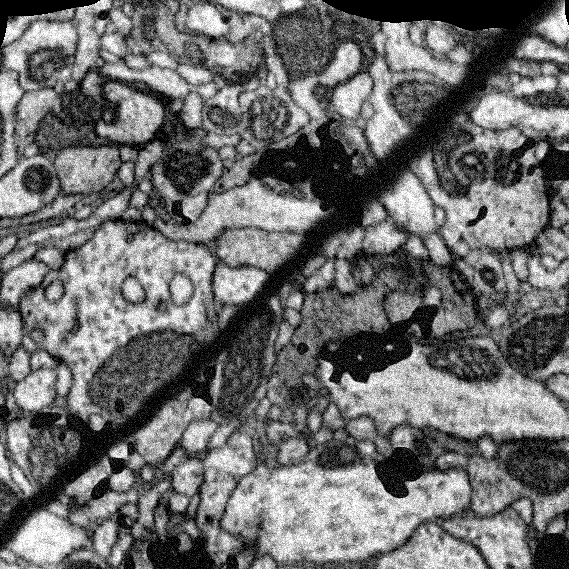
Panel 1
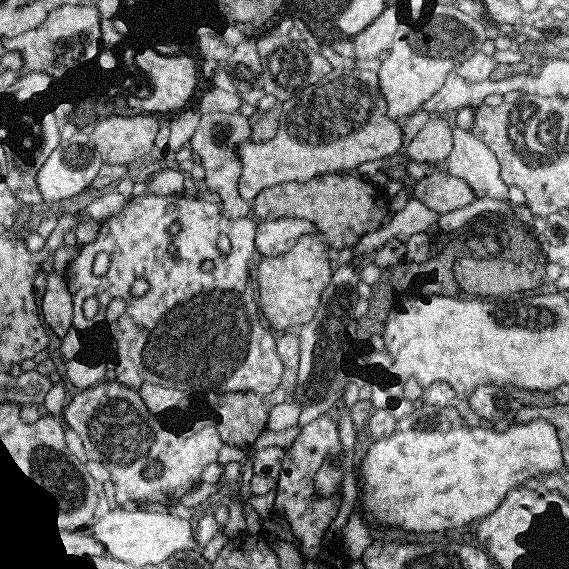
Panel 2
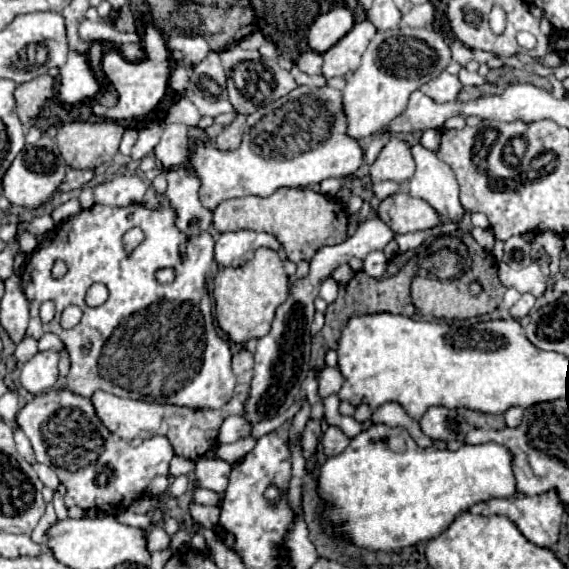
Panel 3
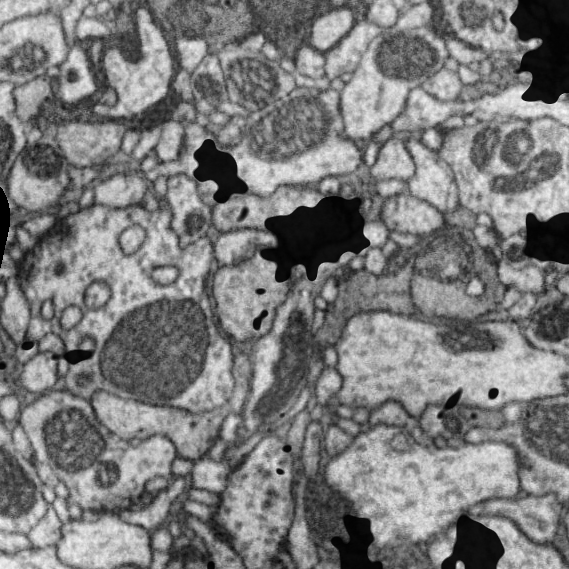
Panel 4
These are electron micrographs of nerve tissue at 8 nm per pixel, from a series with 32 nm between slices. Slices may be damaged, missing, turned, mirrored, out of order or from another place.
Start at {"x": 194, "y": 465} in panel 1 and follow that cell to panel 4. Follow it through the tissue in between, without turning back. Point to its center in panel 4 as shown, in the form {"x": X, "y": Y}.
{"x": 208, "y": 475}

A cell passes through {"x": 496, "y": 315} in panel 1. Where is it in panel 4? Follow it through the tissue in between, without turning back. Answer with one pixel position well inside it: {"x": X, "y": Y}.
{"x": 522, "y": 310}

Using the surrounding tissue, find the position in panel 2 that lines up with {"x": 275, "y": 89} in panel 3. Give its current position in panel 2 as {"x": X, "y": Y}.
{"x": 309, "y": 74}

